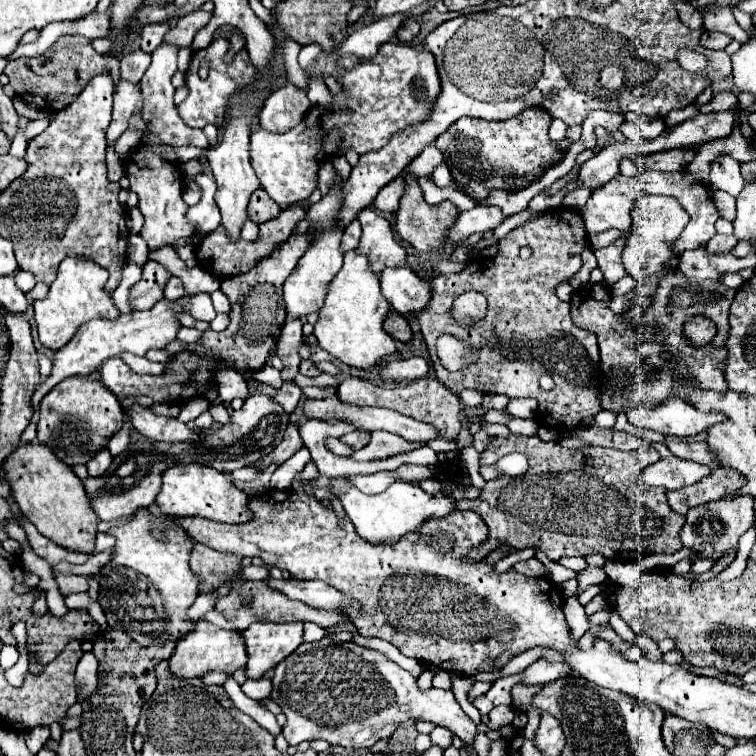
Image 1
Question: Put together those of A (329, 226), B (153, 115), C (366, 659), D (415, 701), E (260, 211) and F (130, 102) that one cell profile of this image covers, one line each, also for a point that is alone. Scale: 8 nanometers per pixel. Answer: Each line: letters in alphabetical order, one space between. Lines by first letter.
A
B
C D
E
F

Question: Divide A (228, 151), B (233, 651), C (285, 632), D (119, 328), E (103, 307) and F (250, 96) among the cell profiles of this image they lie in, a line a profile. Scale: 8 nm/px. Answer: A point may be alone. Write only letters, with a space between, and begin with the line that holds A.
A F
B
C
D
E

